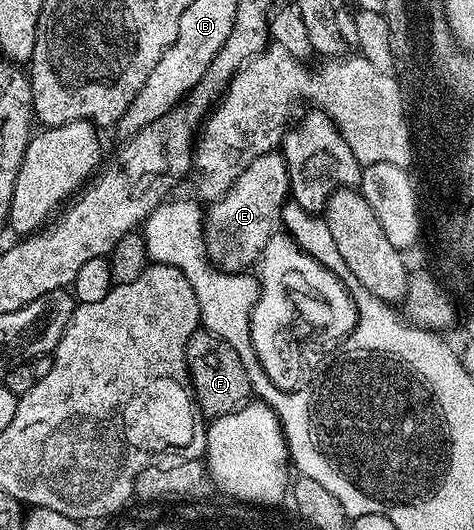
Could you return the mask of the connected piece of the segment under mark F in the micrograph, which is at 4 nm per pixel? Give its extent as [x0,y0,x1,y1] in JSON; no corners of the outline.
[186,330,251,417]

